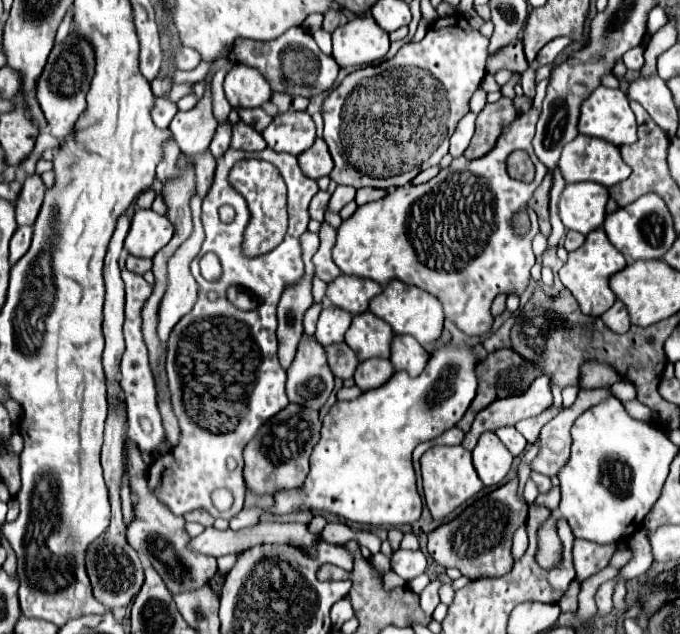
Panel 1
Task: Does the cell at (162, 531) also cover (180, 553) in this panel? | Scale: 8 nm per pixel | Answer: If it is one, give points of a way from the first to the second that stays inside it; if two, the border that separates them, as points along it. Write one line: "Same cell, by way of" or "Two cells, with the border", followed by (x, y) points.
Same cell, by way of (179, 548)

